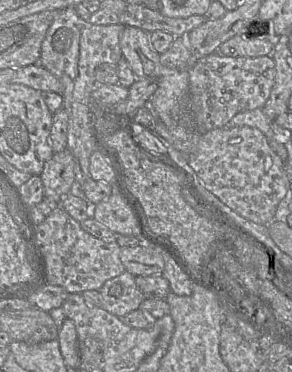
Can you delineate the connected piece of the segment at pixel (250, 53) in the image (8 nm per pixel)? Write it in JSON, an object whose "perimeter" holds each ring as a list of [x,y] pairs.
{"perimeter":[[[269,29],[255,31],[251,34],[237,34],[228,39],[218,49],[224,56],[228,57],[260,57],[272,55],[274,39],[265,35]]]}

